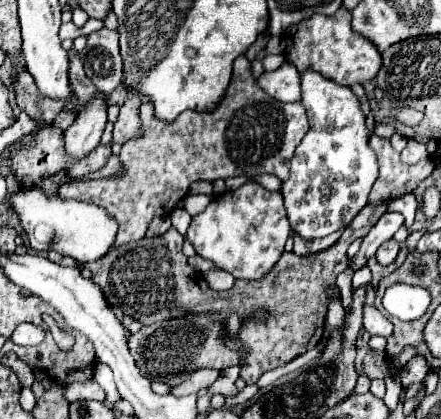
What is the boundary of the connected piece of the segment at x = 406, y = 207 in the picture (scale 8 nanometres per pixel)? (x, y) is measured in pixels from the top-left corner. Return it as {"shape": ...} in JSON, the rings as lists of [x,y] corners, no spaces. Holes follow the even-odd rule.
{"shape":[[[409,193],[401,197],[392,199],[388,205],[388,211],[400,212],[401,214],[404,215],[405,221],[412,221],[412,222],[405,222],[405,227],[407,229],[413,224],[416,211],[419,206],[417,199],[413,195],[414,195],[413,193]],[[407,223],[412,223],[412,224],[407,224]]]}

